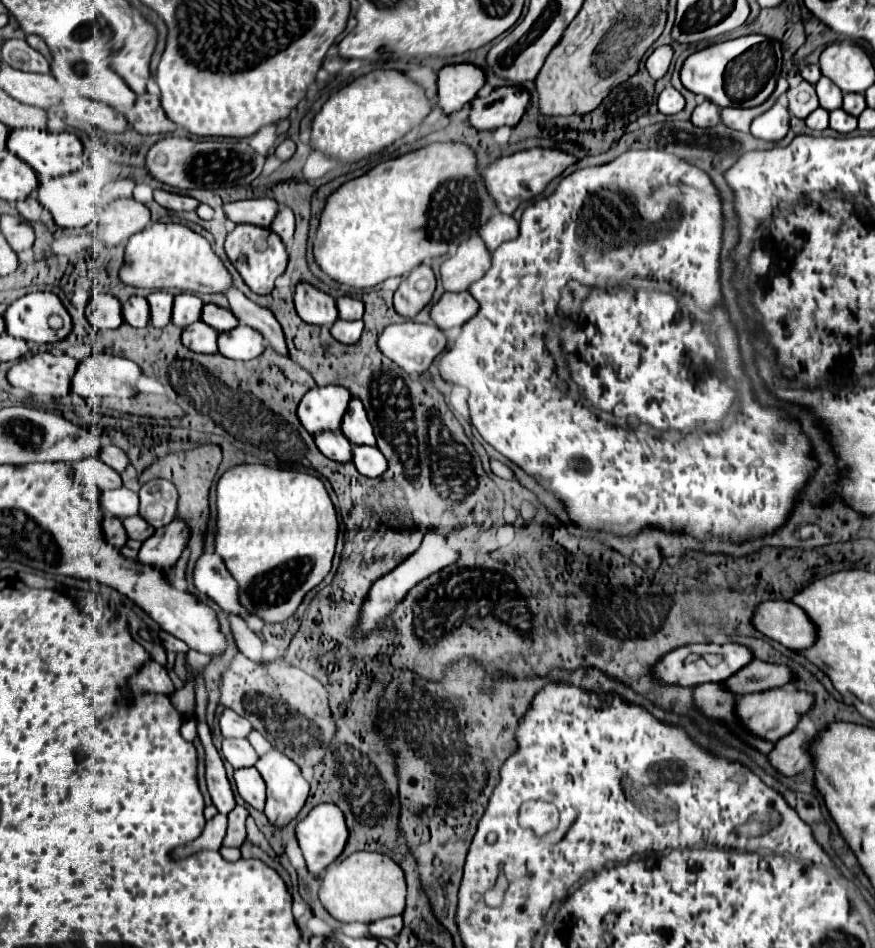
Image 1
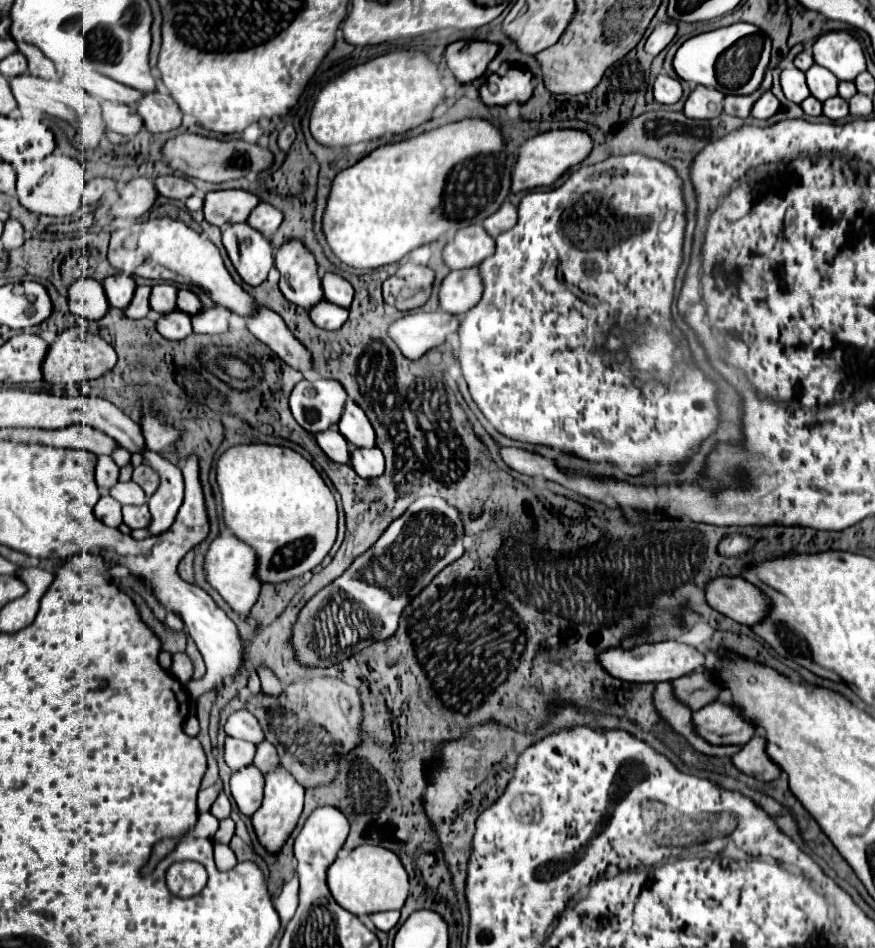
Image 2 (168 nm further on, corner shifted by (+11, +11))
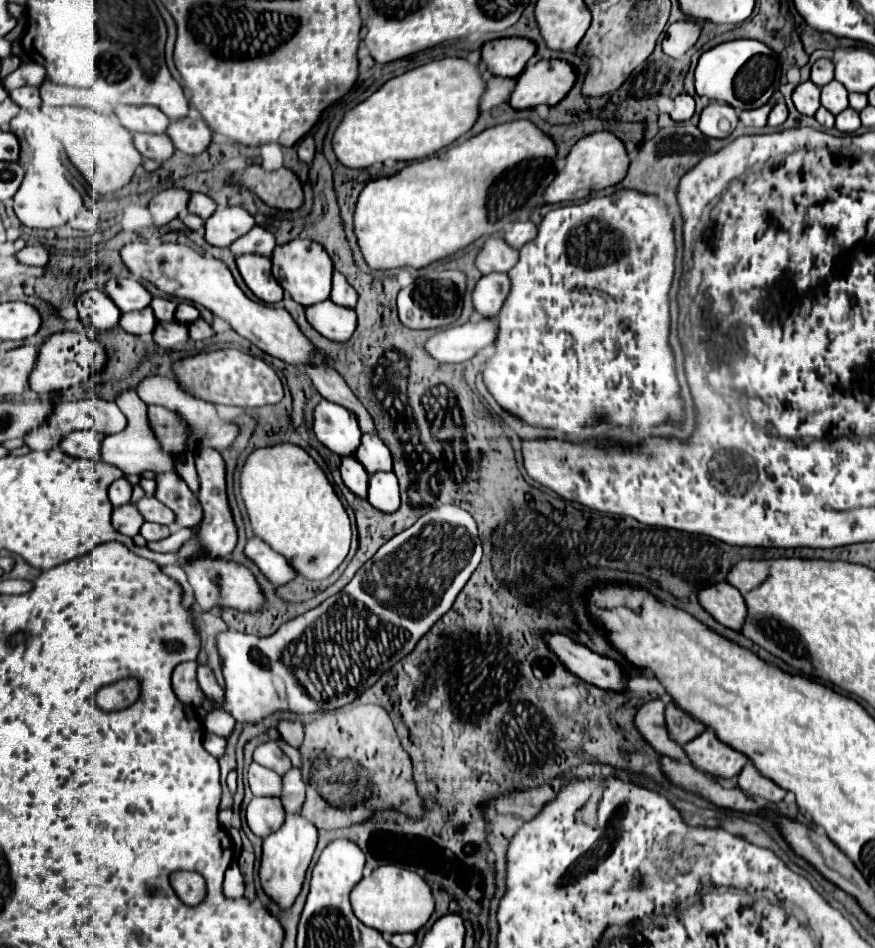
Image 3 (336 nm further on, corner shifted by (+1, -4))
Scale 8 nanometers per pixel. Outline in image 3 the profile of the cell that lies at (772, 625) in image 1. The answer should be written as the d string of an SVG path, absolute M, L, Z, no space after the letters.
M728 582L724 584L714 584L710 588L704 588L700 592L700 604L716 622L730 630L742 630L746 622L746 604L740 592L730 586Z

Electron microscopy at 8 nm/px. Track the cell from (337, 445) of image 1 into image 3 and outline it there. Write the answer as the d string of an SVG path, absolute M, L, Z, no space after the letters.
M342 456L340 474L342 474L344 484L346 484L356 496L366 498L366 492L368 492L368 472L364 470L364 466L362 466L354 456Z

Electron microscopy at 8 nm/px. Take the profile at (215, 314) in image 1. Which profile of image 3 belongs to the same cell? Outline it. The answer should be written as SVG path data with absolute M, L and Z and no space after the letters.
M182 302L180 306L178 306L178 312L176 312L176 320L180 322L180 324L192 324L192 322L196 322L200 318L200 312L192 306L192 304L186 304L186 302Z

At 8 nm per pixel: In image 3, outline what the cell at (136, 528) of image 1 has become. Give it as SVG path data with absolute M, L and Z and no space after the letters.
M144 522L142 528L140 528L140 534L152 542L152 540L162 540L166 536L170 536L170 528L168 526L162 526L162 524L152 524L152 522Z

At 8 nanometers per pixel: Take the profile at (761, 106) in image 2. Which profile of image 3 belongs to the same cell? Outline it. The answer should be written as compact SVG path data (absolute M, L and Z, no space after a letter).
M778 102L774 108L772 108L772 112L770 112L770 116L768 116L768 126L780 126L784 120L788 118L788 110L786 110L786 104L784 102Z

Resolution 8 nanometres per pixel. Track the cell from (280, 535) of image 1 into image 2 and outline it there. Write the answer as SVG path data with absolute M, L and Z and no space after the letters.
M264 443L234 445L218 459L216 481L222 491L224 521L236 537L256 549L258 577L262 583L282 583L312 571L332 549L338 533L338 509L334 495L314 465L294 449Z

